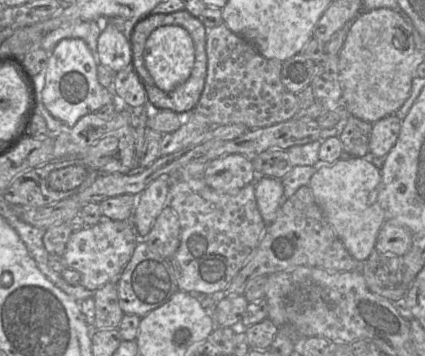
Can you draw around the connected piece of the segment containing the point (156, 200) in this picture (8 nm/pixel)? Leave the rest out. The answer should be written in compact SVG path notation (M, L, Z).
M161 175L137 196L132 223L140 239L147 236L161 211L167 206L168 192L168 175Z

